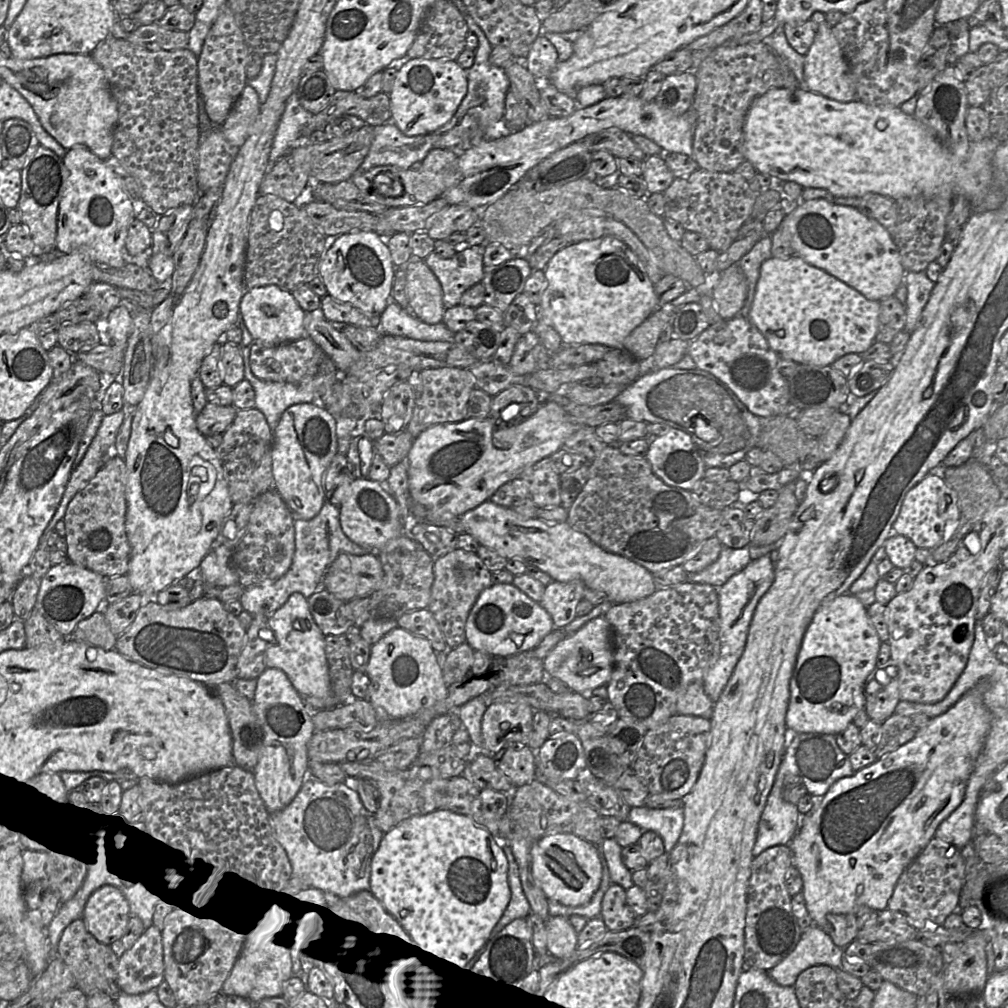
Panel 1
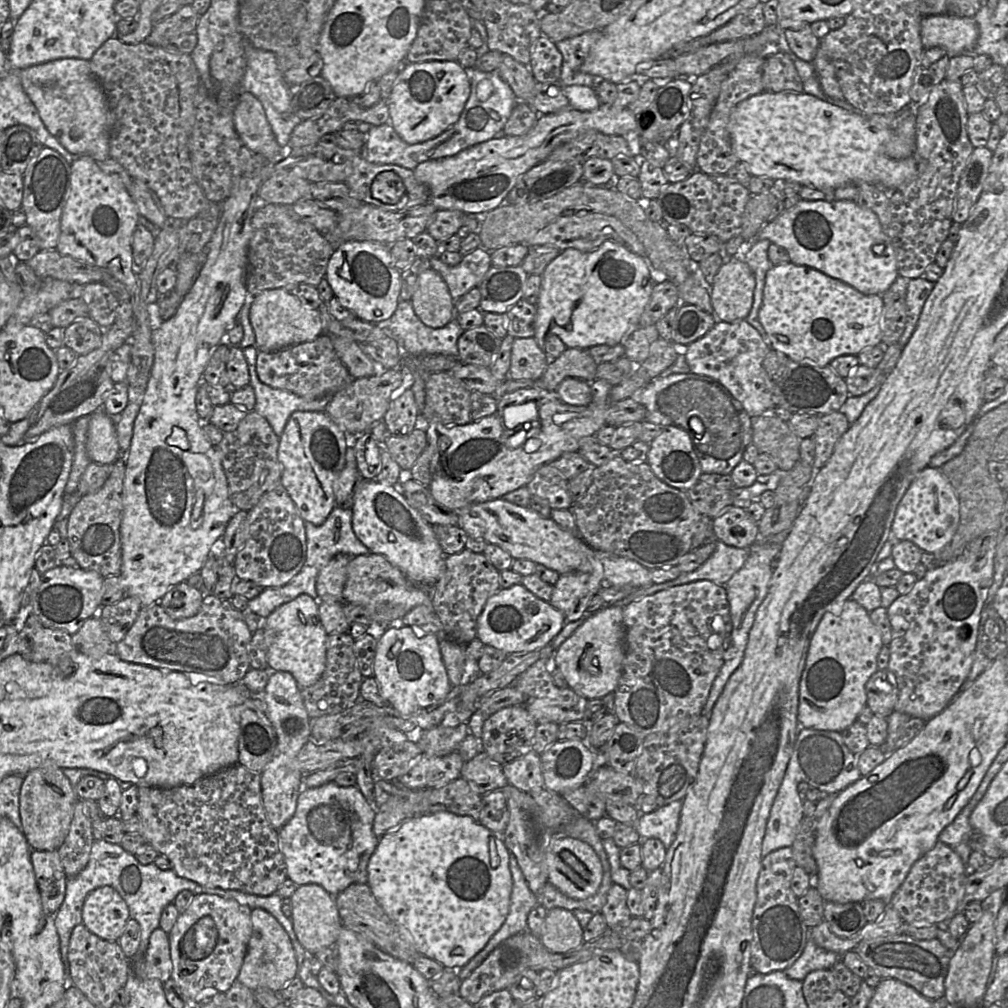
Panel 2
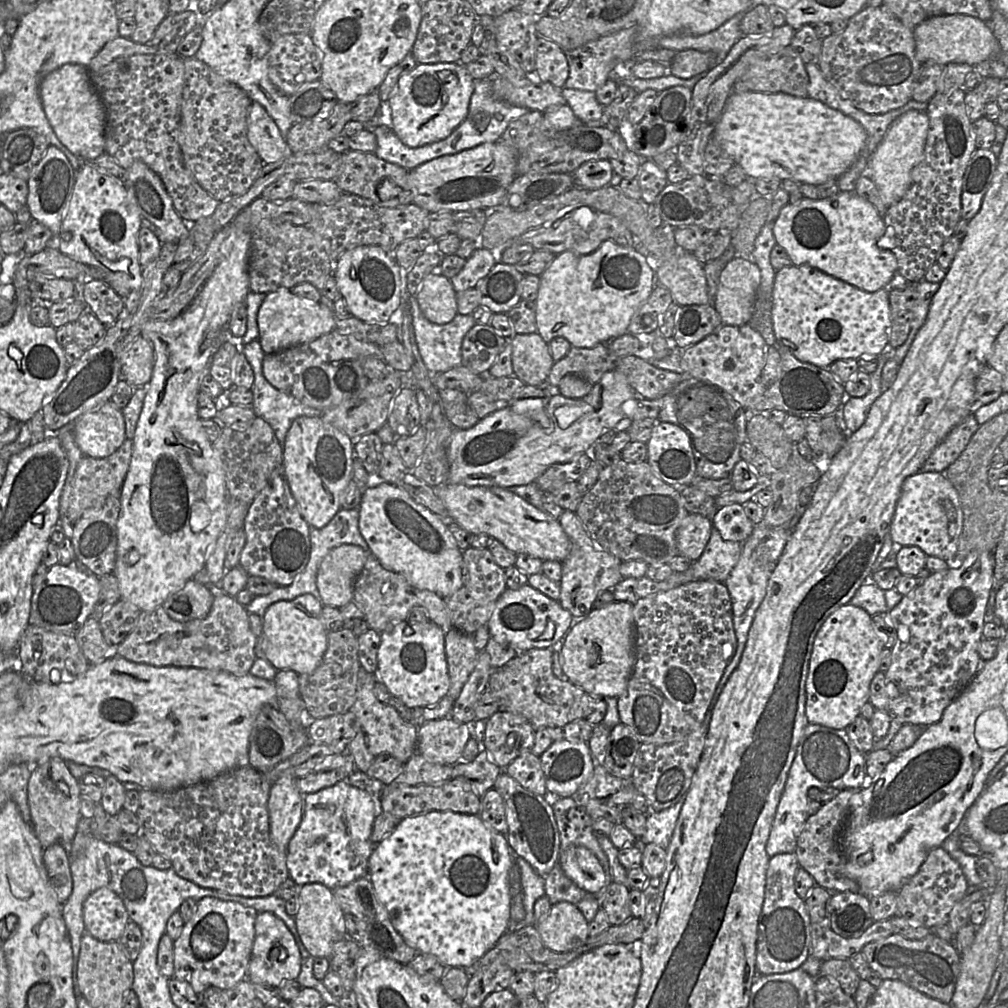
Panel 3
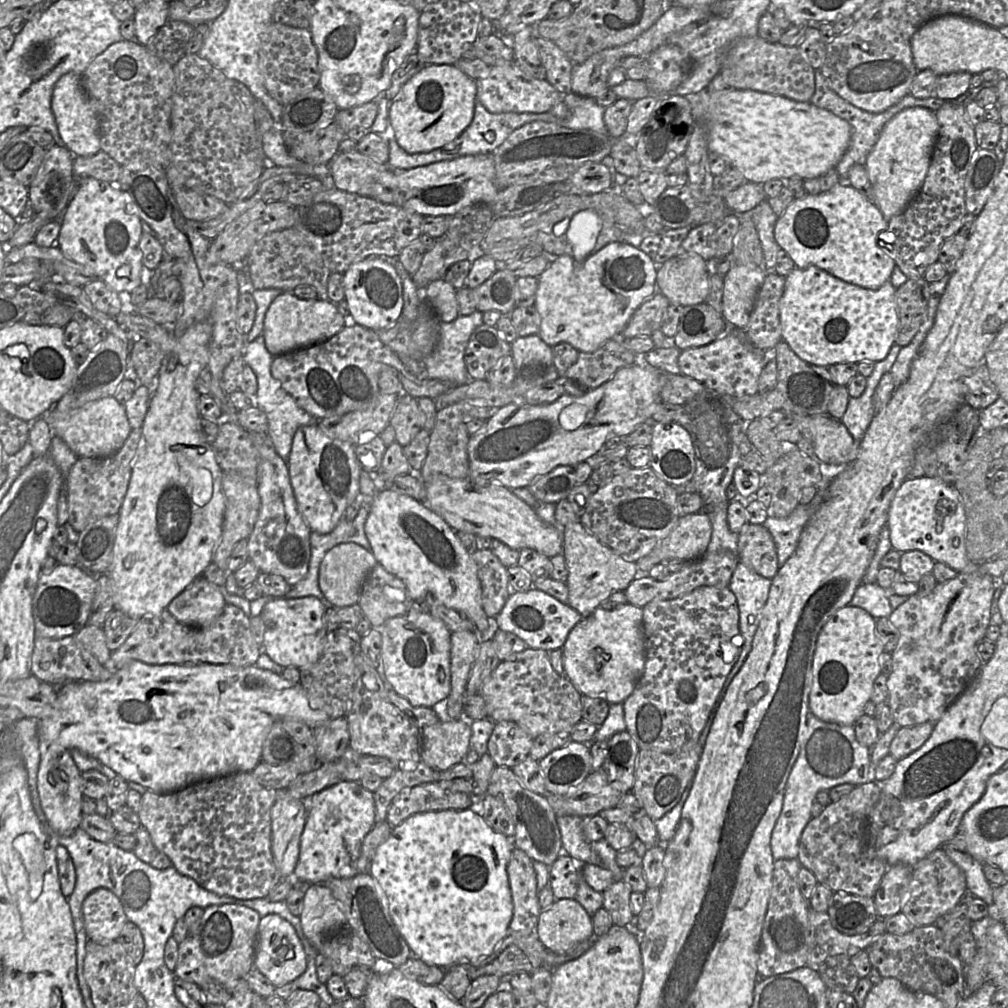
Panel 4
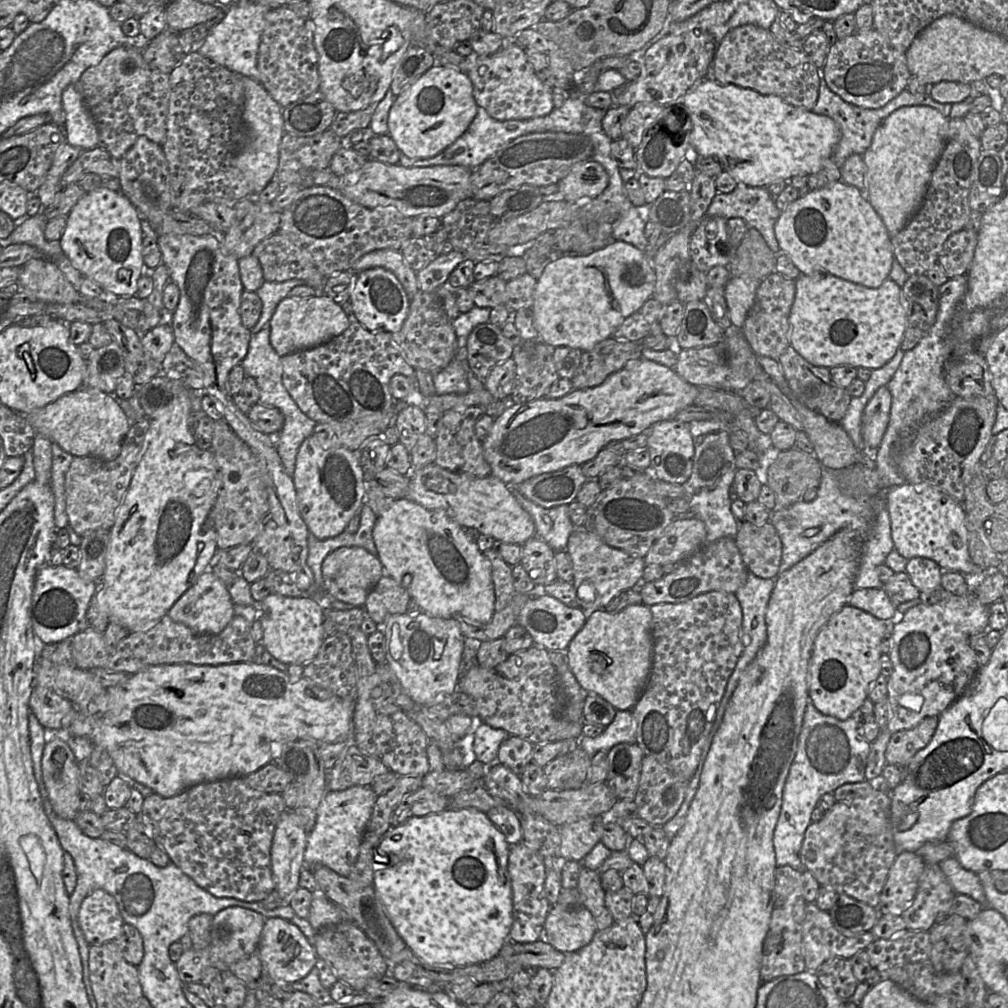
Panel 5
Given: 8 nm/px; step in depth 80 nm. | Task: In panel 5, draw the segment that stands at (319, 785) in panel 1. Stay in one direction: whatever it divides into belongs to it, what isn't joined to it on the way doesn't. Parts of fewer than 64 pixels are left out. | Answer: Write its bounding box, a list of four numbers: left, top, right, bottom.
[304,786,377,877]

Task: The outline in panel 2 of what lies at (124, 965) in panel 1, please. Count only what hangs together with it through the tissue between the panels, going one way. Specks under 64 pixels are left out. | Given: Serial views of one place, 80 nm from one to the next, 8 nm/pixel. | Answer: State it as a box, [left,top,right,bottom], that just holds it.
[131,927,172,982]

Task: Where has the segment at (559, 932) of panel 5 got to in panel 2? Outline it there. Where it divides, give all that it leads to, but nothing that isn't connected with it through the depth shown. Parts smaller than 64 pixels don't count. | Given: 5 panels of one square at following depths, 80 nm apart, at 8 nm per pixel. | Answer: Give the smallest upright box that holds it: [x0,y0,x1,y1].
[540,908,583,953]

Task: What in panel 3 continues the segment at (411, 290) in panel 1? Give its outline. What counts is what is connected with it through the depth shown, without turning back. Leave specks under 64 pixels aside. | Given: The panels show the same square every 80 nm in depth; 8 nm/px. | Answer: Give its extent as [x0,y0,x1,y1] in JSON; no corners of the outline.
[415,267,458,325]

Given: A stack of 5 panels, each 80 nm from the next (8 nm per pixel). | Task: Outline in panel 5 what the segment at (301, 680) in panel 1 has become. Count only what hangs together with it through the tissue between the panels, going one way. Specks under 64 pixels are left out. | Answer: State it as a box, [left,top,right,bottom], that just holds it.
[257,593,325,665]

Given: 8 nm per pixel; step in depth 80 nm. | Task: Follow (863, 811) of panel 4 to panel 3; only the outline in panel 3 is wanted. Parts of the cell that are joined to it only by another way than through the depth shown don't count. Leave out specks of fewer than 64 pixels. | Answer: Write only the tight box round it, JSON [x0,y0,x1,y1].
[795,790,859,893]

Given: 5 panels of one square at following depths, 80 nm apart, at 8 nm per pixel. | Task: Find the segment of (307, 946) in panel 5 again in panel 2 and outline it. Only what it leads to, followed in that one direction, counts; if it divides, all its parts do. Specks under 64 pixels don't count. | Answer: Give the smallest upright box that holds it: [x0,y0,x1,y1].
[236,908,297,991]

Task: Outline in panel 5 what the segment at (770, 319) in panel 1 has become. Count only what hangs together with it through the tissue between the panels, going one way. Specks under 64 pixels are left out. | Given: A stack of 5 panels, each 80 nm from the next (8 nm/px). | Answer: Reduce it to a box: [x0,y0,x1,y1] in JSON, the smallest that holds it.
[789,270,906,369]

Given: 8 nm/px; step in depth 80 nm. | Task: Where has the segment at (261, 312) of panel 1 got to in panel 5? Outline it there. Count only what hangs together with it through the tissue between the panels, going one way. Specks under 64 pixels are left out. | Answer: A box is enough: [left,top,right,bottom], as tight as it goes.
[270,295,350,357]

